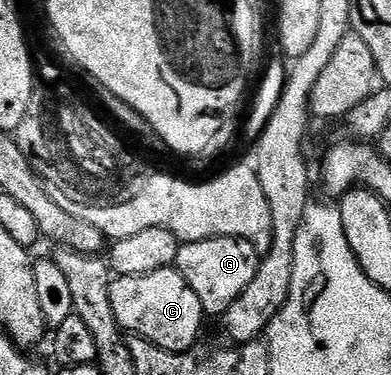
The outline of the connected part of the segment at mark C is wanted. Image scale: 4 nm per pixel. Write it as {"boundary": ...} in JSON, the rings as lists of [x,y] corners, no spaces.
{"boundary":[[[171,267],[152,271],[148,275],[115,276],[110,282],[112,311],[127,334],[151,341],[170,353],[185,353],[195,348],[204,314],[196,291],[184,283],[178,270]]]}

